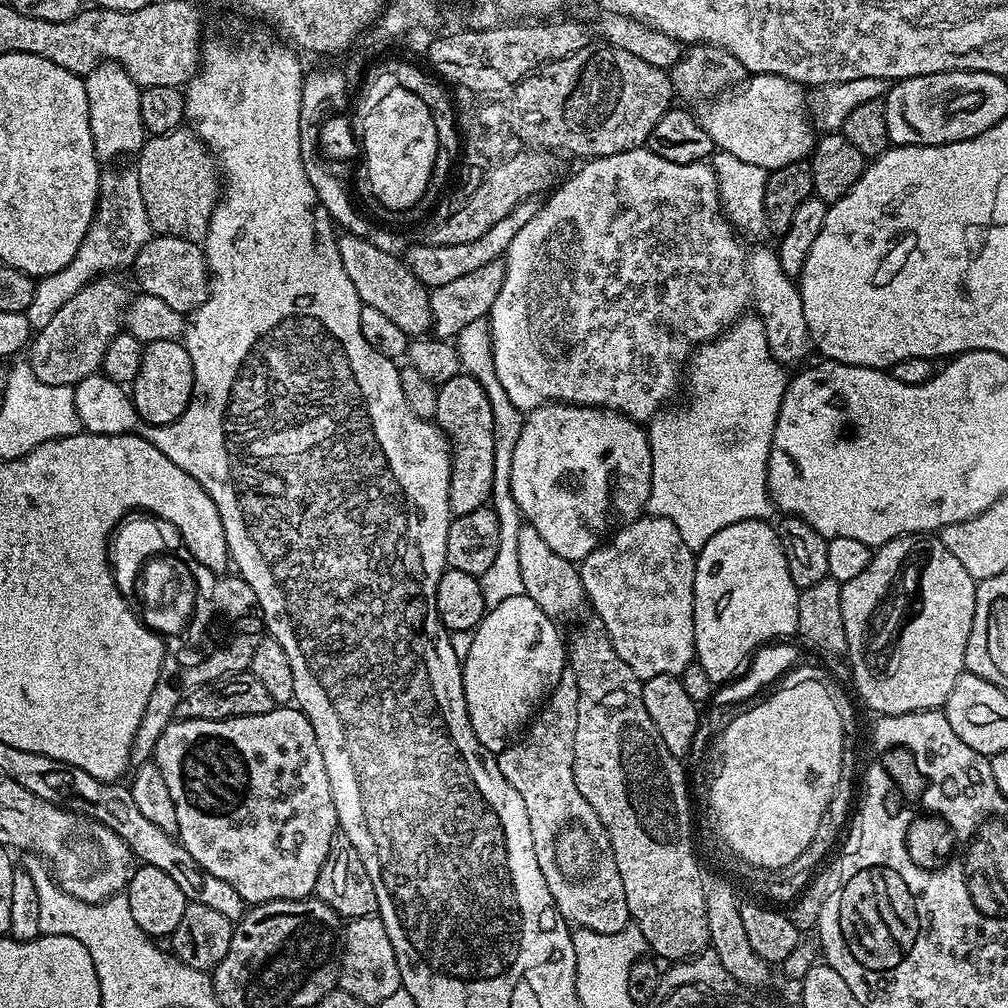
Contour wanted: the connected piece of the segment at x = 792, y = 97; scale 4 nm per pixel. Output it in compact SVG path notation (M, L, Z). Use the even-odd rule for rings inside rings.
M778 74L749 75L744 83L733 88L731 92L699 105L698 119L702 130L710 134L713 145L726 154L734 154L734 158L742 158L742 162L750 162L753 166L762 166L769 170L799 164L807 161L816 147L818 139L813 125L806 119L806 88L793 80L782 78Z

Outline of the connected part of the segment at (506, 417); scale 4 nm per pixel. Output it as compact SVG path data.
M475 319L474 322L470 322L454 338L454 343L458 350L461 369L483 386L490 402L490 408L494 413L494 482L491 483L490 506L498 516L498 553L490 569L479 577L484 605L489 609L498 606L507 598L524 595L522 572L518 565L518 530L522 523L522 517L517 508L517 503L514 502L513 492L510 490L510 473L514 448L518 444L518 437L522 432L526 416L520 408L514 406L510 398L506 397L506 390L498 381L498 374L494 371L492 336L489 334L487 319Z

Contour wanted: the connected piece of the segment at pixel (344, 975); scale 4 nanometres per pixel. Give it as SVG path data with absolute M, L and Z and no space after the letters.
M375 916L349 921L342 934L342 951L339 987L354 995L366 1006L378 1006L391 994L401 991L401 972L398 970L397 955L393 942L386 932L384 921Z

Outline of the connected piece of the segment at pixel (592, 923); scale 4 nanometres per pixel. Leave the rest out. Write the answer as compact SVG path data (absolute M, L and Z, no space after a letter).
M570 670L565 671L523 735L499 753L498 759L502 778L506 778L509 789L519 800L526 802L530 835L534 837L534 854L542 870L539 875L546 878L546 886L564 919L576 928L597 931L598 934L617 934L630 924L626 890L622 890L622 874L618 874L618 866L609 849L607 830L602 826L598 814L594 814L590 802L578 794L578 786L574 782L574 730L578 730L579 701L576 676Z

